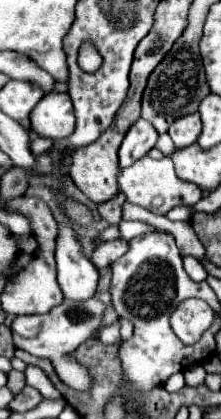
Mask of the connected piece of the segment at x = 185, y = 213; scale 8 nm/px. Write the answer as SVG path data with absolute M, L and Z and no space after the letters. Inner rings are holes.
M175 207L167 213L167 217L171 221L189 221L193 217L193 211L191 211L191 207Z

